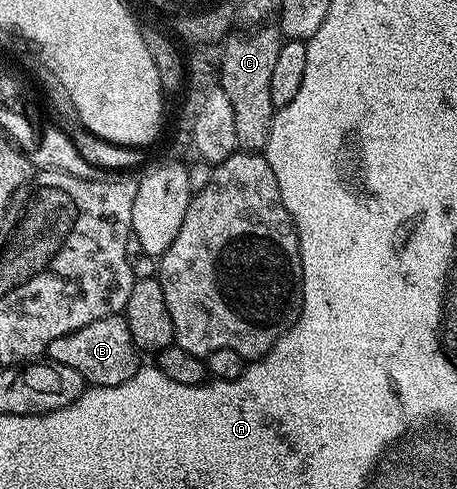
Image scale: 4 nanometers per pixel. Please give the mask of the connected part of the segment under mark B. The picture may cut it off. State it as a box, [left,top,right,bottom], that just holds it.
[46,314,142,387]

